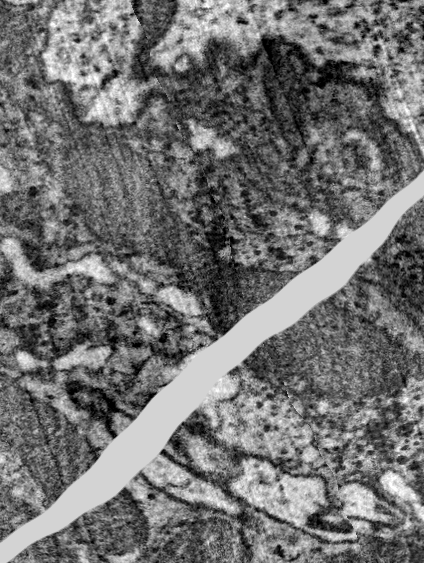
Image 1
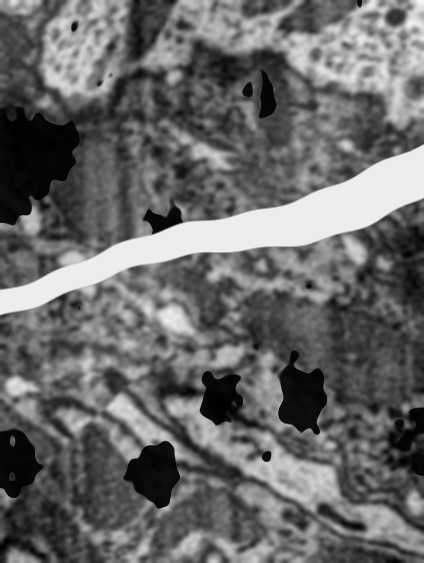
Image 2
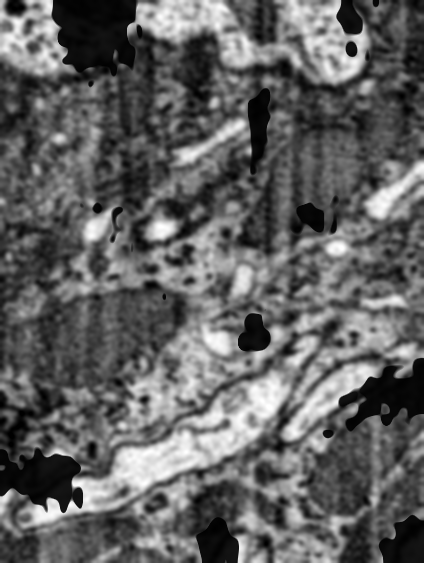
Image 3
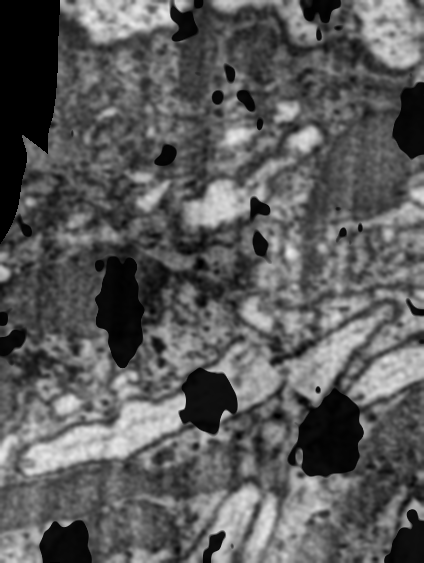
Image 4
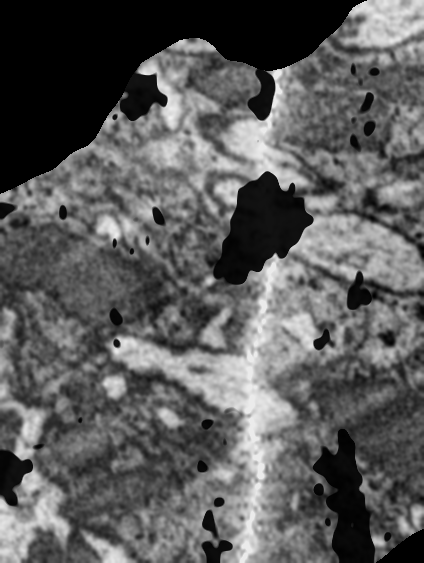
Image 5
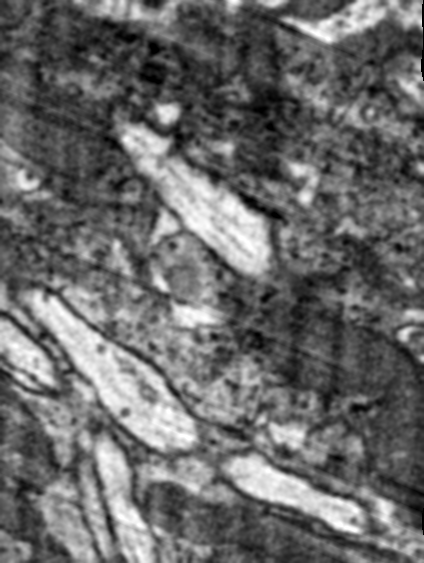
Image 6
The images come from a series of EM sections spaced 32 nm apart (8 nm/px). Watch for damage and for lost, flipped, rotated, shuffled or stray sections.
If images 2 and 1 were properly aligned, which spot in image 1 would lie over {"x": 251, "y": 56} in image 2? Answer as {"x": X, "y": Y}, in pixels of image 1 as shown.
{"x": 255, "y": 31}

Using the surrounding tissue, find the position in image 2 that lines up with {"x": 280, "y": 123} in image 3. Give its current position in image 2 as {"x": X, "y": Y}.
{"x": 127, "y": 125}

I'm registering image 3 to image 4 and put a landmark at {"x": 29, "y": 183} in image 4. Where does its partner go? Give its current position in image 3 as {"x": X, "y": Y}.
{"x": 8, "y": 238}

